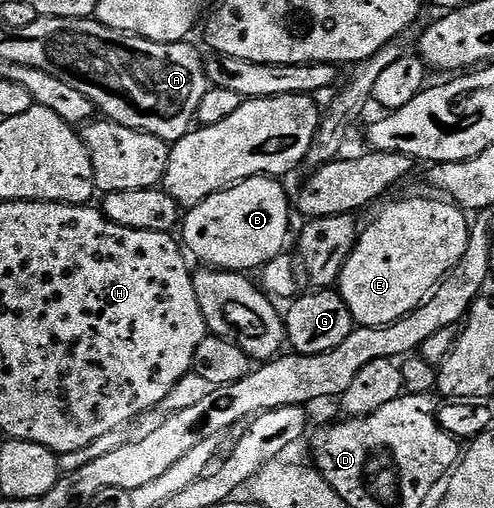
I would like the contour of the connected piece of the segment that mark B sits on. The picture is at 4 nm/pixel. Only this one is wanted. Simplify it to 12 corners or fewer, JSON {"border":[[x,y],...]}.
{"border":[[251,177],[184,214],[202,266],[257,271],[282,256],[291,197]]}

